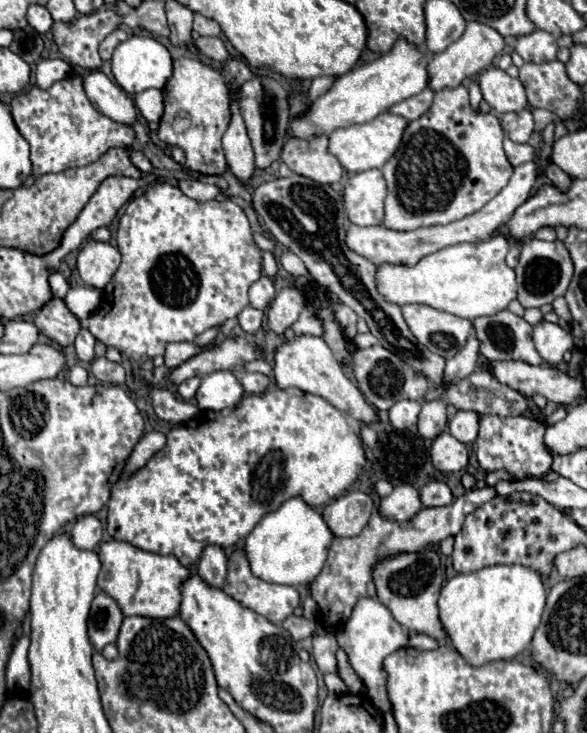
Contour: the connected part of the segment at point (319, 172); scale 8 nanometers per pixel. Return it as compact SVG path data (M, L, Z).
M316 135L312 139L288 137L282 161L294 173L316 183L338 183L344 173L340 161L328 153L328 135Z

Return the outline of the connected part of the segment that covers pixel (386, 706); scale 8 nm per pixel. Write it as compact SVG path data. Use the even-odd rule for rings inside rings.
M360 599L360 603L356 603L354 613L348 619L348 623L336 633L336 639L338 639L338 645L346 651L354 671L362 677L362 681L368 689L368 697L378 699L376 707L382 713L392 713L392 705L388 701L388 691L386 691L388 673L384 671L382 663L390 653L408 645L408 635L404 635L404 629L396 623L396 619L388 611L388 607L384 607L378 599Z

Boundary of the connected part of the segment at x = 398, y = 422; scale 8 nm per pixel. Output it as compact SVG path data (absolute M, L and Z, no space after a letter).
M410 399L398 401L398 403L390 409L390 423L392 423L396 429L404 431L404 429L416 425L418 413L420 413L420 401L410 401Z

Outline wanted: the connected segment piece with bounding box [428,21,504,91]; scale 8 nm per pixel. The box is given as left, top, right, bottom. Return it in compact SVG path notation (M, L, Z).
M476 21L468 23L464 35L458 41L454 41L442 53L436 53L432 57L432 61L428 65L430 87L434 91L440 91L444 87L458 87L464 79L468 79L468 77L476 75L478 71L484 71L486 67L490 67L494 63L494 59L498 55L502 55L502 49L504 49L504 37L496 29L492 29L484 23L476 23Z

